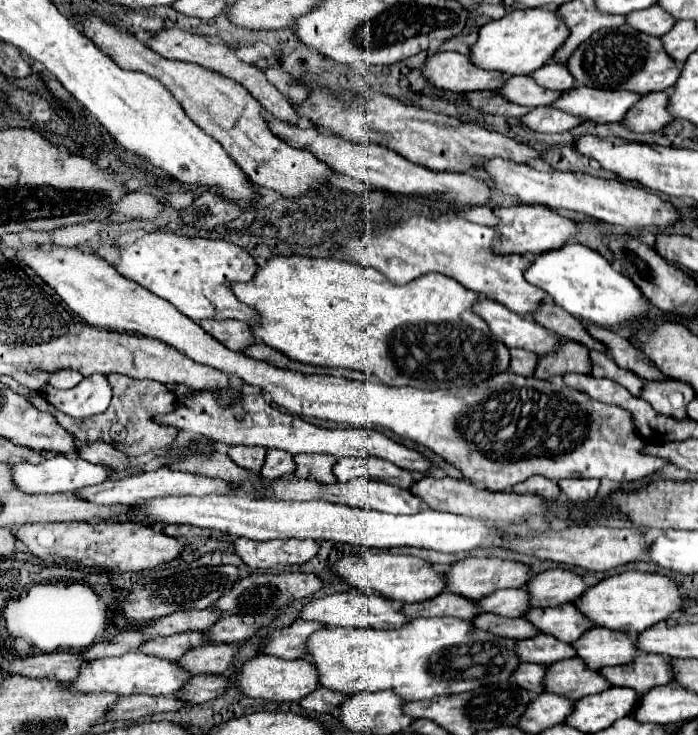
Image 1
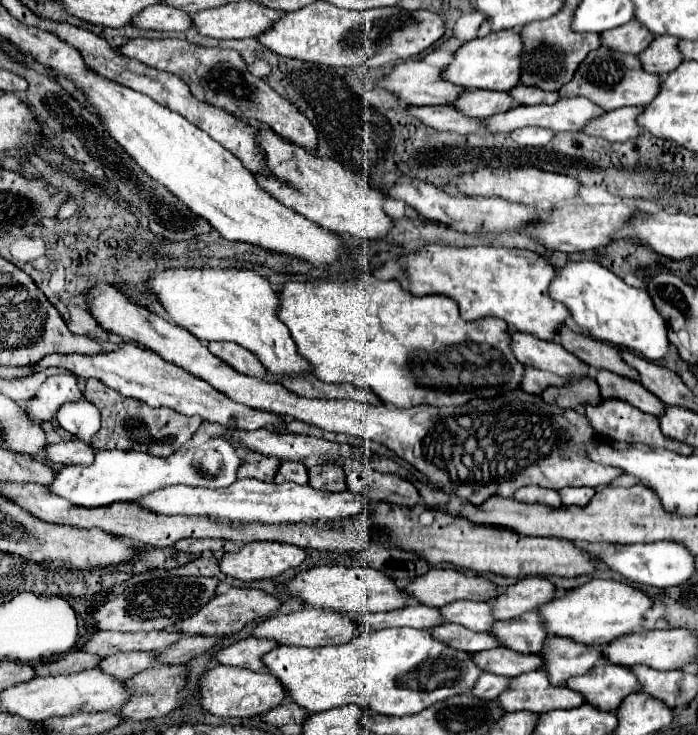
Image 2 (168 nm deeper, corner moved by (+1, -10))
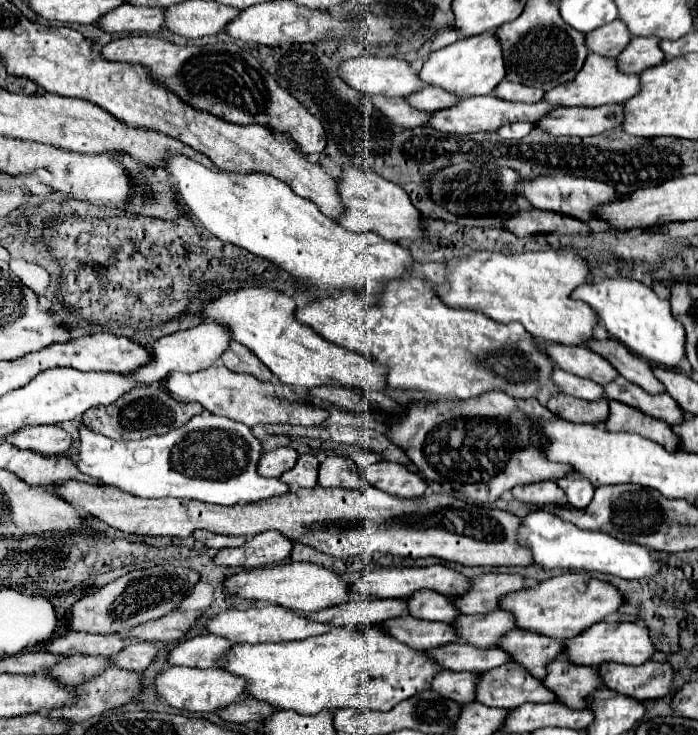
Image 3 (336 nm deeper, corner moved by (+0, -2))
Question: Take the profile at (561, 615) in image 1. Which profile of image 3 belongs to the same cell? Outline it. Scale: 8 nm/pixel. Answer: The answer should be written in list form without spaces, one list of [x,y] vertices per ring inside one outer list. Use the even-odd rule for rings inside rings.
[[[493,610],[491,614],[475,614],[475,616],[463,616],[459,618],[457,624],[453,626],[459,626],[459,638],[461,640],[467,640],[471,642],[471,646],[483,646],[483,648],[491,648],[491,646],[497,646],[499,638],[503,634],[507,634],[509,630],[515,628],[515,620],[509,612],[505,610]]]

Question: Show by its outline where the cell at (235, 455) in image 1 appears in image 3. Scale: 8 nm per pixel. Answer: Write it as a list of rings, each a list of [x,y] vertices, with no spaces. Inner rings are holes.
[[[275,448],[271,452],[265,452],[259,462],[259,474],[261,476],[273,476],[279,478],[283,472],[291,470],[297,462],[299,454],[293,448]]]

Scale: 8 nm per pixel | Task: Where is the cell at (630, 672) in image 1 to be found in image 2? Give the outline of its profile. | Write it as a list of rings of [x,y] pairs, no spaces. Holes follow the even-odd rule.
[[[598,664],[590,674],[570,678],[566,686],[586,694],[588,704],[608,712],[616,710],[628,694],[640,692],[636,674],[628,666],[618,664]]]

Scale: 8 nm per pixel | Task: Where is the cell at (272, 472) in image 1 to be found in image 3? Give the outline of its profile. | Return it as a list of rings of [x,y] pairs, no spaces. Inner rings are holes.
[[[301,454],[295,468],[281,476],[285,484],[301,486],[301,488],[315,488],[317,486],[317,472],[319,472],[319,458],[313,454]]]

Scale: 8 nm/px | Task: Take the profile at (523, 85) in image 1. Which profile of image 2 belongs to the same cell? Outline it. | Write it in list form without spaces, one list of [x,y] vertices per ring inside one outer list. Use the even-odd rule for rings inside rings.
[[[466,90],[454,106],[464,112],[466,116],[478,116],[478,118],[488,118],[490,114],[500,114],[506,110],[512,110],[520,106],[514,102],[508,92],[498,92],[498,90]]]

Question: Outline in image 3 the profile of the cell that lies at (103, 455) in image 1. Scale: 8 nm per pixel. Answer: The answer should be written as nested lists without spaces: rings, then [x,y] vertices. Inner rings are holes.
[[[27,426],[5,438],[5,442],[15,444],[17,448],[27,448],[45,456],[65,454],[73,444],[73,438],[59,426]]]

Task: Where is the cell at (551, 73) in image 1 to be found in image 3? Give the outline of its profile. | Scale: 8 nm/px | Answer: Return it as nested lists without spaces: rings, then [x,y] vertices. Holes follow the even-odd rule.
[[[503,80],[497,88],[495,88],[495,96],[501,98],[501,100],[507,100],[507,102],[527,102],[527,104],[533,104],[533,102],[539,102],[543,100],[543,90],[539,88],[529,88],[529,86],[523,86],[523,84],[511,84],[507,80]]]

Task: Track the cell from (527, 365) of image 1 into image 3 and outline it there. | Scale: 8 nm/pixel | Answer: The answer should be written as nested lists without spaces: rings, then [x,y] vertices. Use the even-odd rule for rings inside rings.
[[[555,370],[551,374],[551,380],[569,396],[575,396],[575,398],[583,398],[587,402],[595,402],[599,398],[605,398],[605,390],[601,384],[595,384],[591,380],[585,380],[585,378],[579,378],[575,374],[569,374],[569,372],[563,372],[563,370]]]

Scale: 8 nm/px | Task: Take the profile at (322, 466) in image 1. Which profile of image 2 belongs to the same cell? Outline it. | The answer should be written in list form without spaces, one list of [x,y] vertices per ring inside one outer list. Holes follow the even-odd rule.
[[[324,464],[324,466],[312,466],[308,470],[310,474],[310,486],[316,490],[328,490],[328,492],[344,492],[344,470],[338,464]]]

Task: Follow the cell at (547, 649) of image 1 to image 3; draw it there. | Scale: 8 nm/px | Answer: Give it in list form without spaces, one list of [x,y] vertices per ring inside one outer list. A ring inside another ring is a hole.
[[[461,640],[431,648],[429,654],[435,654],[435,662],[443,662],[445,670],[471,670],[473,674],[481,674],[509,662],[507,652],[501,648],[475,648]]]

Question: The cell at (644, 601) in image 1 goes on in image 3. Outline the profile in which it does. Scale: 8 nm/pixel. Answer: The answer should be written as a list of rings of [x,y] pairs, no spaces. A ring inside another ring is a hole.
[[[565,572],[565,574],[553,576],[549,580],[543,580],[543,582],[535,584],[533,588],[523,588],[523,590],[517,590],[515,594],[505,594],[505,598],[499,600],[499,608],[511,610],[515,614],[515,622],[519,622],[517,628],[535,630],[537,634],[547,634],[547,636],[559,638],[559,640],[581,634],[595,622],[601,622],[601,618],[605,618],[607,614],[615,614],[621,604],[623,604],[623,596],[619,594],[619,590],[615,590],[611,584],[607,584],[603,580],[583,574],[583,572]]]

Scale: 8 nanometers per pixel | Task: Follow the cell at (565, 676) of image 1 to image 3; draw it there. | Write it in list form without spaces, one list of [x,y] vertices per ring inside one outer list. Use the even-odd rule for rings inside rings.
[[[507,662],[507,666],[479,674],[475,700],[485,706],[513,710],[527,702],[555,702],[555,694],[547,690],[541,680],[531,678],[529,672]]]

